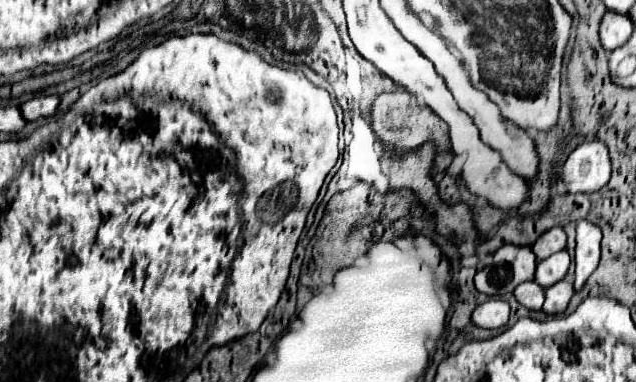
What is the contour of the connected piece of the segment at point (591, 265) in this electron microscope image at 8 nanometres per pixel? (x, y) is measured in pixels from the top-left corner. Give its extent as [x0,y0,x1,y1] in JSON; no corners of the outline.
[574,220,602,292]

